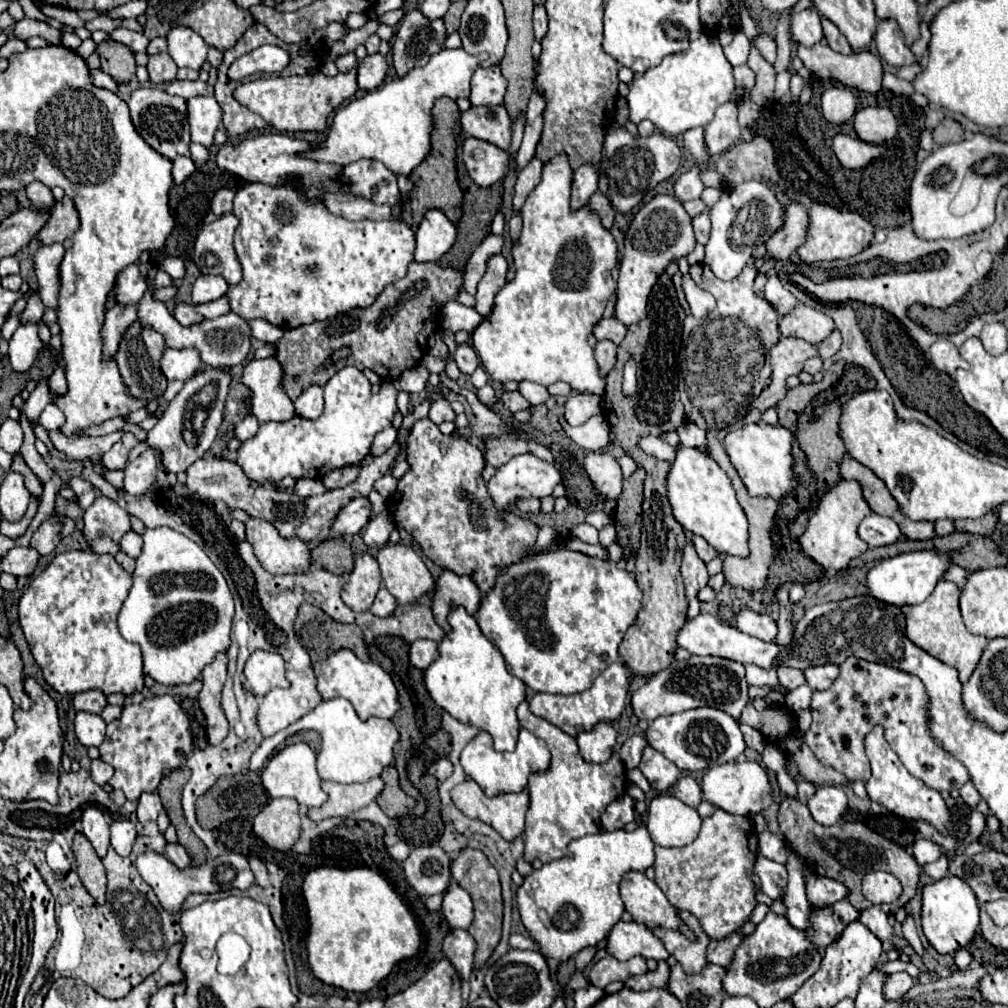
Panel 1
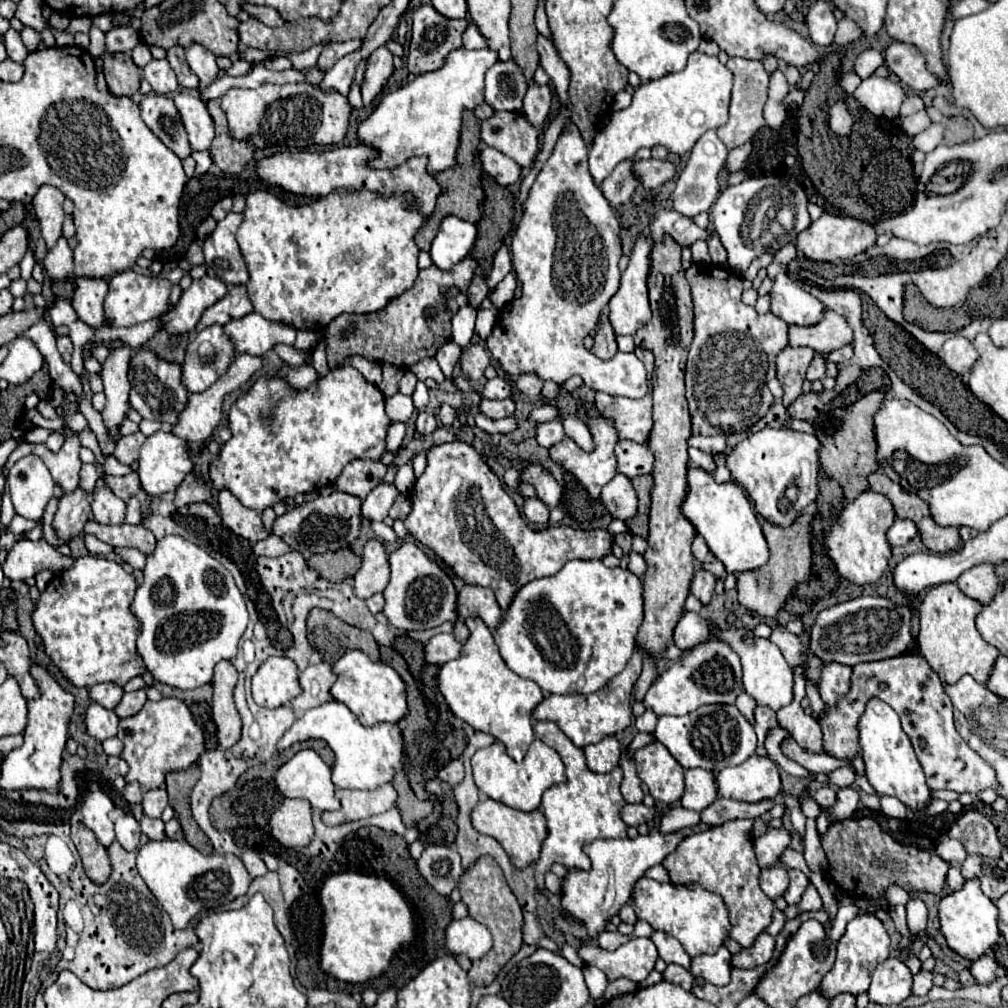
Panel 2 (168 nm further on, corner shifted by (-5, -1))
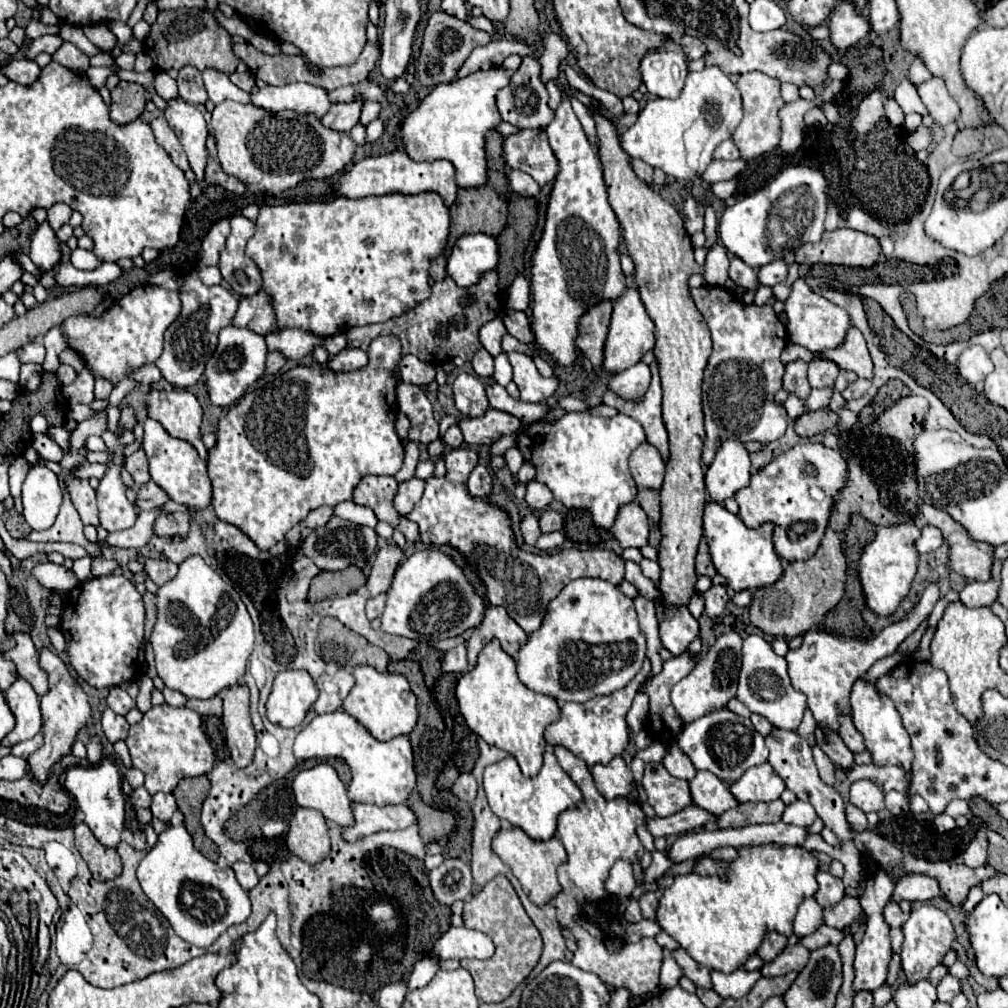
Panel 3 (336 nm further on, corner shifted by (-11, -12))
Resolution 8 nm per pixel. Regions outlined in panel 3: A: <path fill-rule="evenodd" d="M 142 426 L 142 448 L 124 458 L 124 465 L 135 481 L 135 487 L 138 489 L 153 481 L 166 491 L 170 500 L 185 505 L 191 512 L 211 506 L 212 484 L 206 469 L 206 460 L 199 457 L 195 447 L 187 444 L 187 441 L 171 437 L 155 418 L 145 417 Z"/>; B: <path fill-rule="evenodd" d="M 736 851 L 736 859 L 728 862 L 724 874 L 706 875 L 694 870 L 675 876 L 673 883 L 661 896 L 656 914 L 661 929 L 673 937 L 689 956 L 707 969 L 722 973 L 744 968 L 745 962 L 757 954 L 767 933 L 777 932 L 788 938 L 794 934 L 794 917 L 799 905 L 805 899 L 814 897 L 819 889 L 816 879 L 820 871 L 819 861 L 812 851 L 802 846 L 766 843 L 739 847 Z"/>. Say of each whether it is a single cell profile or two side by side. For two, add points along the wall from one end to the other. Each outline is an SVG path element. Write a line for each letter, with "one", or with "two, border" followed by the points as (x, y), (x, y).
A: two, border (142, 447), (148, 464), (152, 480)
B: one

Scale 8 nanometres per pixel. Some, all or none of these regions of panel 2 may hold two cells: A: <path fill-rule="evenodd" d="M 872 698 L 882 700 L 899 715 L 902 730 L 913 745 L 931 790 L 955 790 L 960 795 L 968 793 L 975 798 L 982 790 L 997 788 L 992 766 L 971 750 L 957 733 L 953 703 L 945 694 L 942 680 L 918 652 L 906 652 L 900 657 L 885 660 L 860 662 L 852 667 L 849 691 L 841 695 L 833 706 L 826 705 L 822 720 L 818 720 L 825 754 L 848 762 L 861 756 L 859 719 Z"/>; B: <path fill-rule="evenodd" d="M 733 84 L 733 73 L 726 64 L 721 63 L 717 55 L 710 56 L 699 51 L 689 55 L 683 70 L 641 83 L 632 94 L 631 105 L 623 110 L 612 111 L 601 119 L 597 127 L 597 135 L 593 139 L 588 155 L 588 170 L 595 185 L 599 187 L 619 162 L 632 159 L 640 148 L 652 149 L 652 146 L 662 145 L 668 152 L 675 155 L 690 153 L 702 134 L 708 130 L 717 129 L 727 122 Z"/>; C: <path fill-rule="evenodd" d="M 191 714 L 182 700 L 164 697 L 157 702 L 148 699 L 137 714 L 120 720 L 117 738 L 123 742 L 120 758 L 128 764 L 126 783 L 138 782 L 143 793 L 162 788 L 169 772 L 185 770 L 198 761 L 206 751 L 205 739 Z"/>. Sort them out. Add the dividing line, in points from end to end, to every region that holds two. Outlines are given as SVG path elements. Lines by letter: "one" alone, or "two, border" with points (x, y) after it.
A: one
B: one
C: one

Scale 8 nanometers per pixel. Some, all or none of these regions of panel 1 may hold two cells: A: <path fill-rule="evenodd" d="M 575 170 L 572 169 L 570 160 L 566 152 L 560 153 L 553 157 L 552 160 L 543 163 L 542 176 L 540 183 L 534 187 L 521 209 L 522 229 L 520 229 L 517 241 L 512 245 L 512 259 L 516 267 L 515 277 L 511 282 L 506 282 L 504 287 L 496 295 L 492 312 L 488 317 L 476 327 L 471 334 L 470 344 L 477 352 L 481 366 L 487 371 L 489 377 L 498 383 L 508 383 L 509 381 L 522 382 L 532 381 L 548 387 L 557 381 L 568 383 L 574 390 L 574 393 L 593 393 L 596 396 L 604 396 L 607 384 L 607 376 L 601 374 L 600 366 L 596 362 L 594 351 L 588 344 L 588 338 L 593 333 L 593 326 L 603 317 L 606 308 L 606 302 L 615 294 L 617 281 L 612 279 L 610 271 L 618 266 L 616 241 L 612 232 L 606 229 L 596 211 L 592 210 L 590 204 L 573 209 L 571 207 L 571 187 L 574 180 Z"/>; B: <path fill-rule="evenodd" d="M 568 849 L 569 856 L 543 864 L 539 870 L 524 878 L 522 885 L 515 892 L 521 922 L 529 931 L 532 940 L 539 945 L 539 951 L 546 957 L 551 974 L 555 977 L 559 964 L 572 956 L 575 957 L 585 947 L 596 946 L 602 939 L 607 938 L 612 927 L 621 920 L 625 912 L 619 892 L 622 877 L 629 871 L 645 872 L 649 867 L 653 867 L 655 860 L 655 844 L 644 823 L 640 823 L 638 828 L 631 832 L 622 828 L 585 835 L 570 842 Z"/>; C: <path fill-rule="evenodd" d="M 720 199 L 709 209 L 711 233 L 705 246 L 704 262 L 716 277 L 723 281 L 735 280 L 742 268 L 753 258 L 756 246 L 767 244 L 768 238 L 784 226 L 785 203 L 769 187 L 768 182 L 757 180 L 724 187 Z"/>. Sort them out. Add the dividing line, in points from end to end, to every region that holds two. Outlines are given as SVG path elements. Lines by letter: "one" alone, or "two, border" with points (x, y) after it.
A: one
B: one
C: one

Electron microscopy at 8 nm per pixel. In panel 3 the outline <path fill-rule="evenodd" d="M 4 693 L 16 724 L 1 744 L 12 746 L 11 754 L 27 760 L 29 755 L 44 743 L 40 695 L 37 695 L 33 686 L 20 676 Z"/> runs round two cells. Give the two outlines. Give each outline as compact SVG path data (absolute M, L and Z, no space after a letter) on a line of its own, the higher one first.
M20 676L4 693L16 724L13 731L3 738L1 744L15 746L17 743L32 739L39 731L42 731L40 695L37 695L33 686Z
M39 731L39 733L37 733L32 739L22 741L22 743L17 743L15 746L12 746L11 754L27 760L31 753L42 747L43 743L44 736L42 731Z

